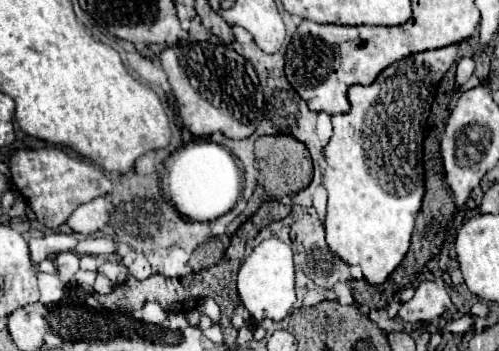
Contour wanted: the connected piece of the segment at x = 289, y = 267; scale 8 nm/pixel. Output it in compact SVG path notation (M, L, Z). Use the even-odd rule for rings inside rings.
M269 238L255 246L237 272L237 292L241 304L257 322L265 318L283 320L295 304L295 270L291 248L279 238Z

